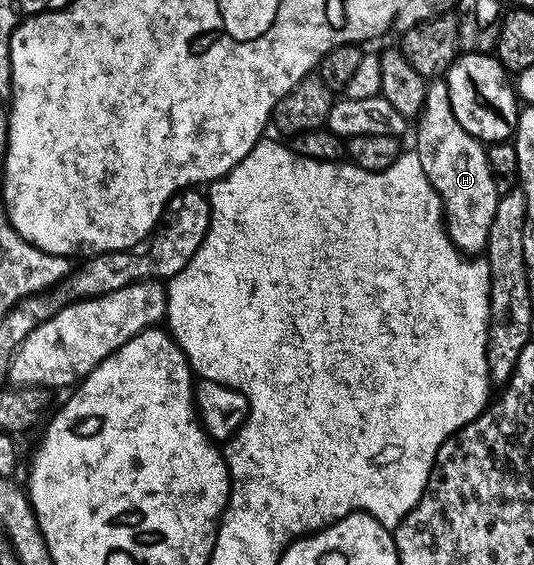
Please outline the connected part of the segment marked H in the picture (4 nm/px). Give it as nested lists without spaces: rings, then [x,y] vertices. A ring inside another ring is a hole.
[[[434,79],[426,86],[426,98],[422,114],[416,118],[418,125],[418,146],[416,152],[424,167],[424,175],[432,183],[442,201],[442,211],[446,222],[446,234],[460,252],[467,255],[478,255],[485,250],[488,243],[488,231],[492,231],[492,218],[496,215],[496,203],[499,191],[492,179],[492,171],[488,171],[488,159],[483,142],[472,136],[464,127],[460,127],[460,119],[452,115],[452,103],[448,99],[448,87],[445,80]]]

